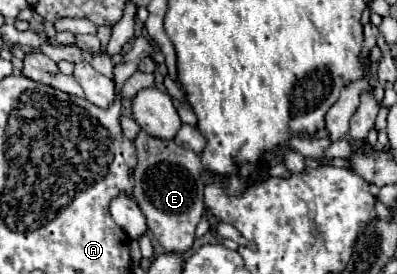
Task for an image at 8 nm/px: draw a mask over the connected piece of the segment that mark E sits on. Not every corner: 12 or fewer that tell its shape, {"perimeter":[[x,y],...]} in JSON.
{"perimeter":[[136,138],[134,198],[166,252],[204,212],[200,156]]}

